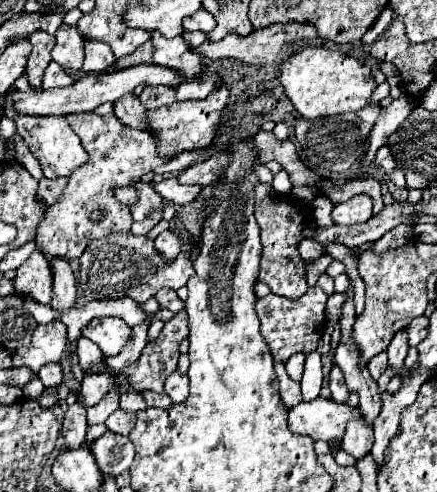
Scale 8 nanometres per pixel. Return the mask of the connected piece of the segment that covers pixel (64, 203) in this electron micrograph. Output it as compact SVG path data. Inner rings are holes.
M84 113L84 115L66 115L70 127L80 137L82 147L88 151L90 159L86 165L76 169L72 177L68 179L66 189L58 197L56 205L48 207L44 213L44 219L38 229L36 237L36 249L44 255L58 255L66 261L80 259L86 245L94 239L106 237L108 233L114 233L114 229L130 229L132 215L128 205L120 205L112 197L112 189L126 187L132 179L140 179L144 173L154 171L154 167L164 165L166 159L158 155L154 135L150 131L138 131L130 129L120 123L120 119L114 113L108 115L96 115L96 113ZM96 209L104 209L106 215L102 221L92 221L90 213Z

